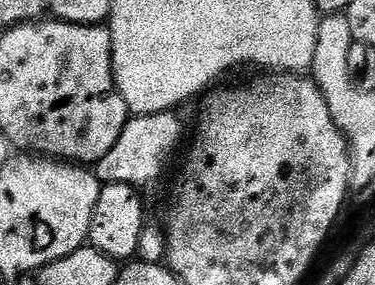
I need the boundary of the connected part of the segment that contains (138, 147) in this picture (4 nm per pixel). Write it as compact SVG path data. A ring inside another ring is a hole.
M177 111L148 114L133 117L124 126L116 146L100 158L96 166L96 175L103 184L124 182L135 188L145 189L145 184L154 184L162 176L166 163L174 156L178 143L182 140L182 120Z

